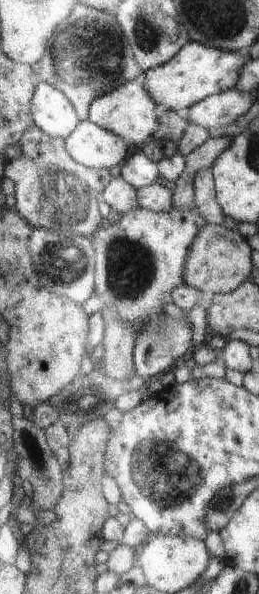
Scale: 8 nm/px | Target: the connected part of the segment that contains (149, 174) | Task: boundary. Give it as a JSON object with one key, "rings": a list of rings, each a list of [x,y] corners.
{"rings":[[[141,150],[122,166],[121,177],[140,190],[157,183],[158,178],[161,177],[161,171],[159,164],[154,159],[148,158]]]}

